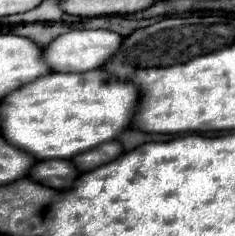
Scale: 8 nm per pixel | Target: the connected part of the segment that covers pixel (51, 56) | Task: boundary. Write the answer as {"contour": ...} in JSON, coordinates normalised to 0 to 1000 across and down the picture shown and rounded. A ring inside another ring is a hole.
{"contour":[[[306,127],[179,195],[187,263],[230,305],[374,305],[426,288],[502,212],[519,153],[468,127]]]}

